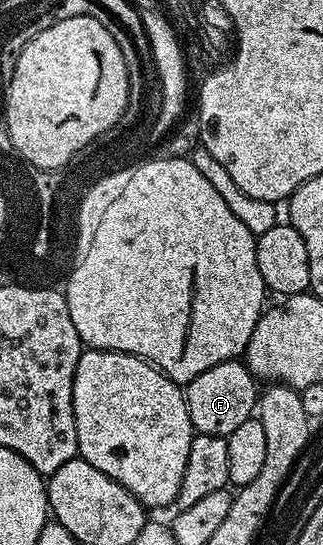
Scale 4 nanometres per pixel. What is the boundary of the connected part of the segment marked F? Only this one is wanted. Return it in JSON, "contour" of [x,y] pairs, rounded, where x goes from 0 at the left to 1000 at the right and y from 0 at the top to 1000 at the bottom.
{"contour":[[[743,659],[678,664],[678,672],[628,679],[616,694],[570,706],[567,717],[601,794],[628,800],[709,802],[749,774],[777,769],[802,741],[799,699]]]}

